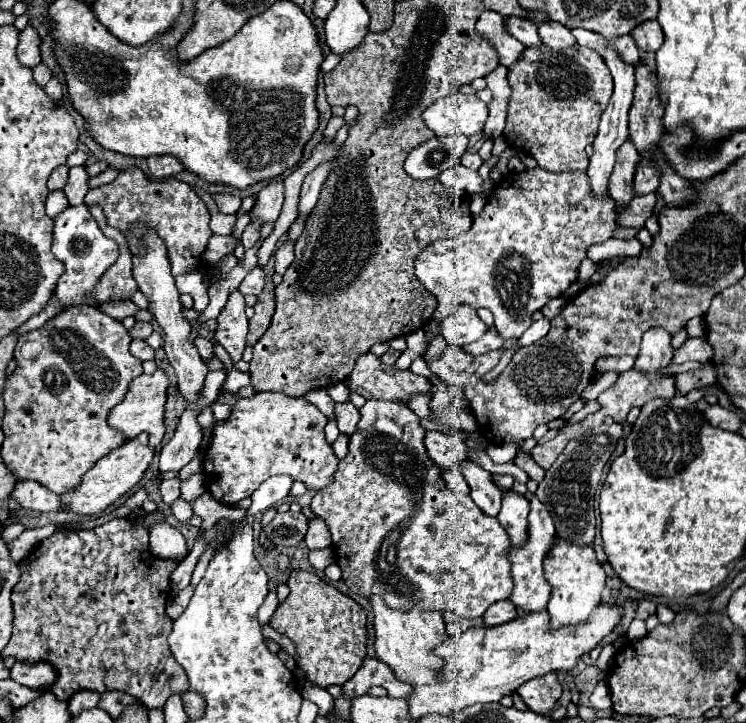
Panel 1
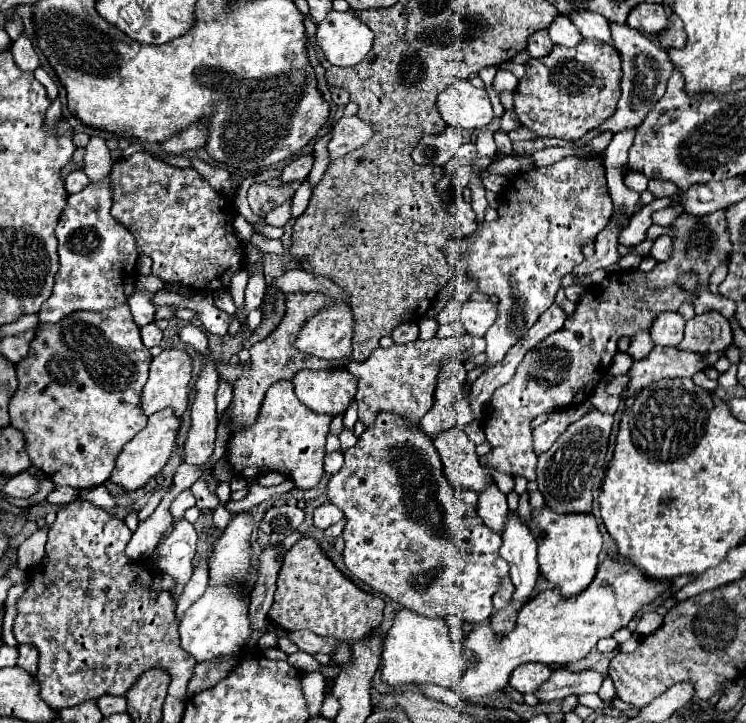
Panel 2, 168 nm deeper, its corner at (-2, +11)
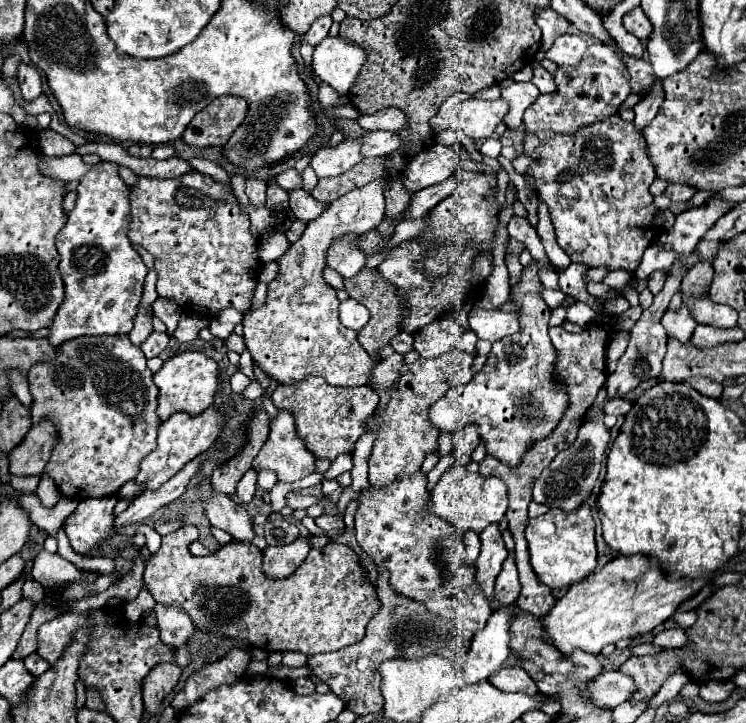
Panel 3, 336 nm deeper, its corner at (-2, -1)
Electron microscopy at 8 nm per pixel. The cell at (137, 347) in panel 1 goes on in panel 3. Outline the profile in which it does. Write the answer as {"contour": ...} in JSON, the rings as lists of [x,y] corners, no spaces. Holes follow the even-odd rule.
{"contour":[[[153,332],[143,344],[141,344],[141,350],[147,358],[153,358],[153,356],[159,356],[169,344],[169,336],[167,334],[157,334]]]}

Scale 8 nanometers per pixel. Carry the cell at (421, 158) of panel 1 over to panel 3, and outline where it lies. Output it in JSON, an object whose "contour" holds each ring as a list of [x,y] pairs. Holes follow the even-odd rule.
{"contour":[[[433,144],[411,160],[405,174],[405,188],[417,192],[437,182],[443,182],[457,170],[459,160],[461,152],[455,146]]]}

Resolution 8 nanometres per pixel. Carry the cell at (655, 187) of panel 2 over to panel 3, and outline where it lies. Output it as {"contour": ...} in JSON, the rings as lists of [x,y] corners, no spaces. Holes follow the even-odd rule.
{"contour":[[[669,184],[663,192],[671,202],[687,202],[695,190],[691,186],[685,186],[685,184]]]}

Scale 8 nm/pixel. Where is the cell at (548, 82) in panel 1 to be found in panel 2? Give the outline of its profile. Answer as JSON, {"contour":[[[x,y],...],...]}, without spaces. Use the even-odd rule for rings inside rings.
{"contour":[[[579,44],[577,48],[553,46],[549,56],[527,64],[529,78],[515,88],[515,112],[521,126],[543,138],[579,140],[589,130],[601,126],[617,106],[621,96],[621,58],[611,44]]]}

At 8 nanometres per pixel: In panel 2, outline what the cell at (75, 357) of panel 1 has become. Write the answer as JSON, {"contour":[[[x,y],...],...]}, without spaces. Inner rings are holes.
{"contour":[[[127,304],[109,312],[75,312],[69,320],[37,332],[27,358],[15,366],[19,388],[9,404],[9,414],[11,426],[27,438],[27,452],[33,466],[51,478],[55,486],[85,490],[109,480],[123,446],[147,426],[147,416],[141,410],[141,392],[147,382],[151,358],[149,354],[147,362],[147,348],[141,342],[139,326],[133,322]]]}

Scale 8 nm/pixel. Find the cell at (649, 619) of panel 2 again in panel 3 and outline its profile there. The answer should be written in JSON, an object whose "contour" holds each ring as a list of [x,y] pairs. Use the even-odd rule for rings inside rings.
{"contour":[[[671,628],[671,630],[663,630],[653,638],[653,644],[659,648],[681,648],[687,644],[687,636],[685,630],[681,628]]]}

